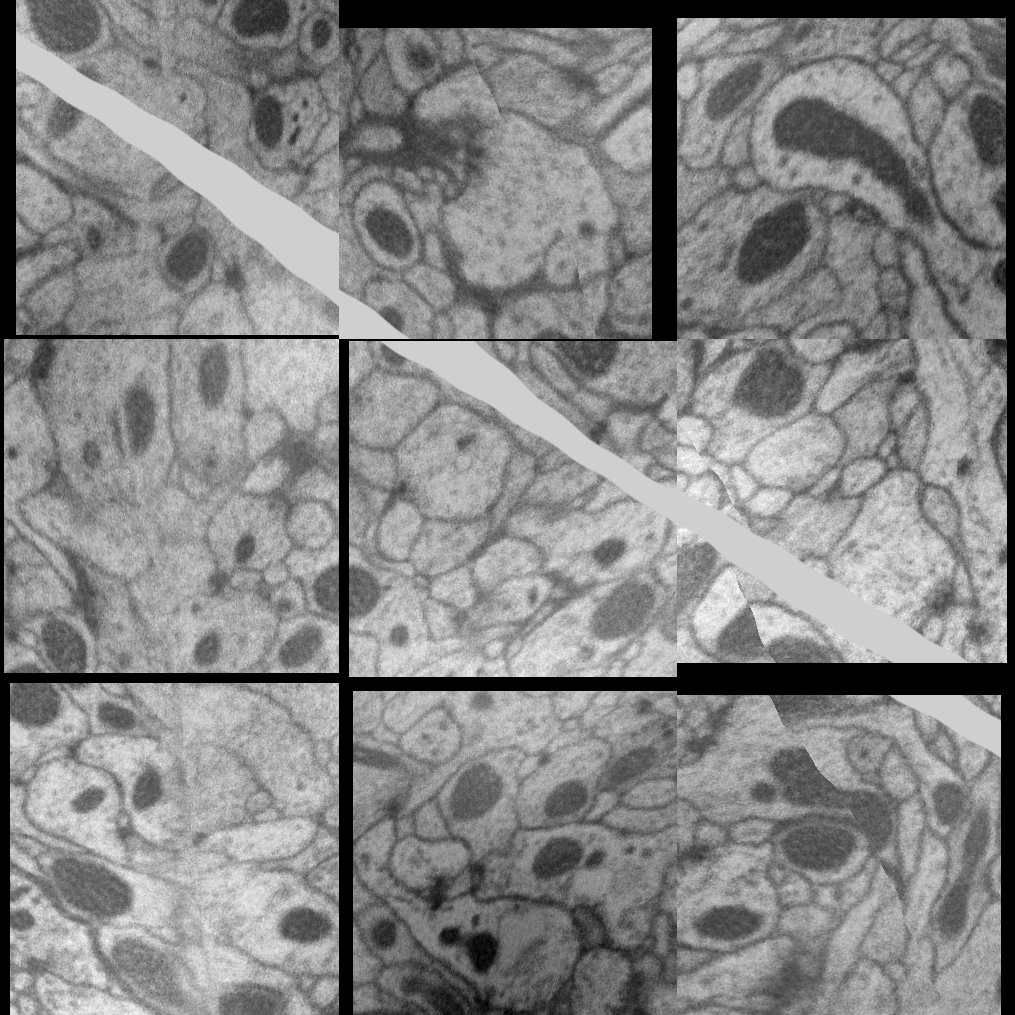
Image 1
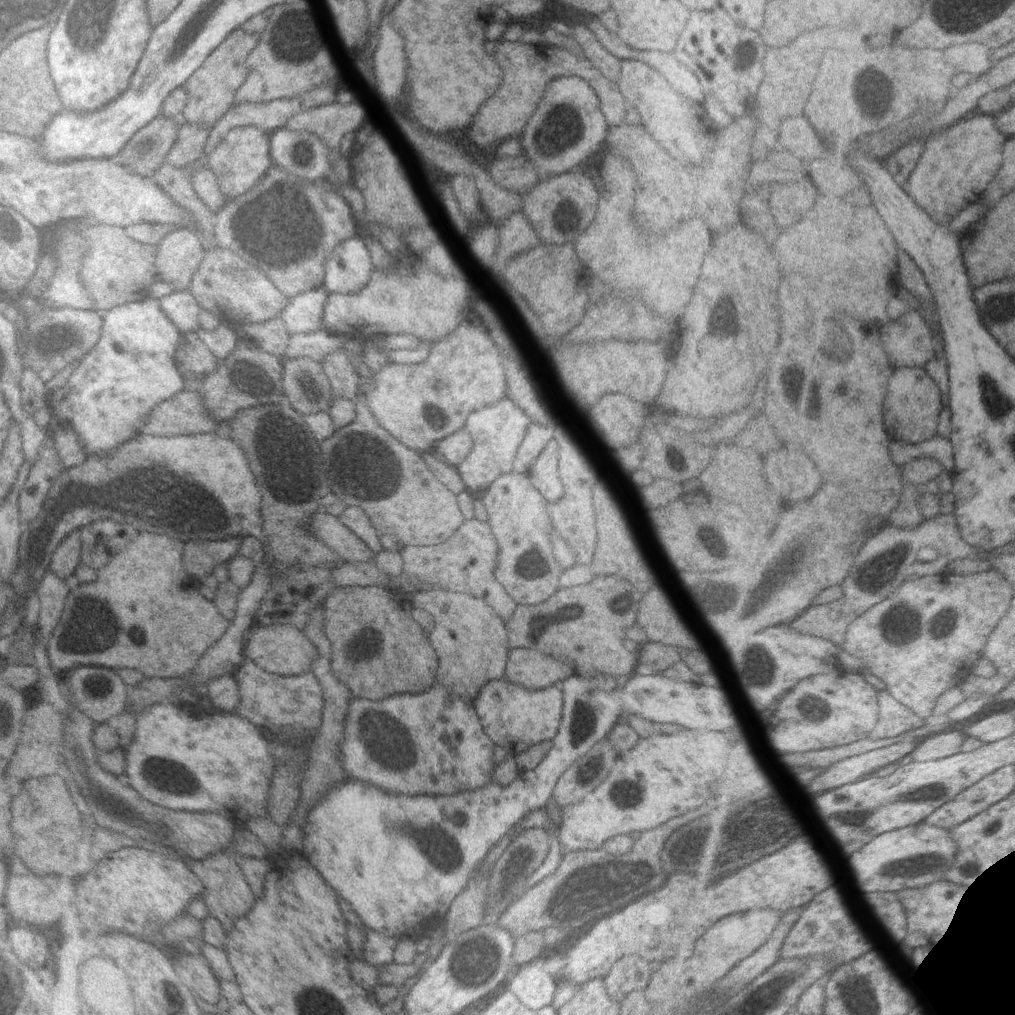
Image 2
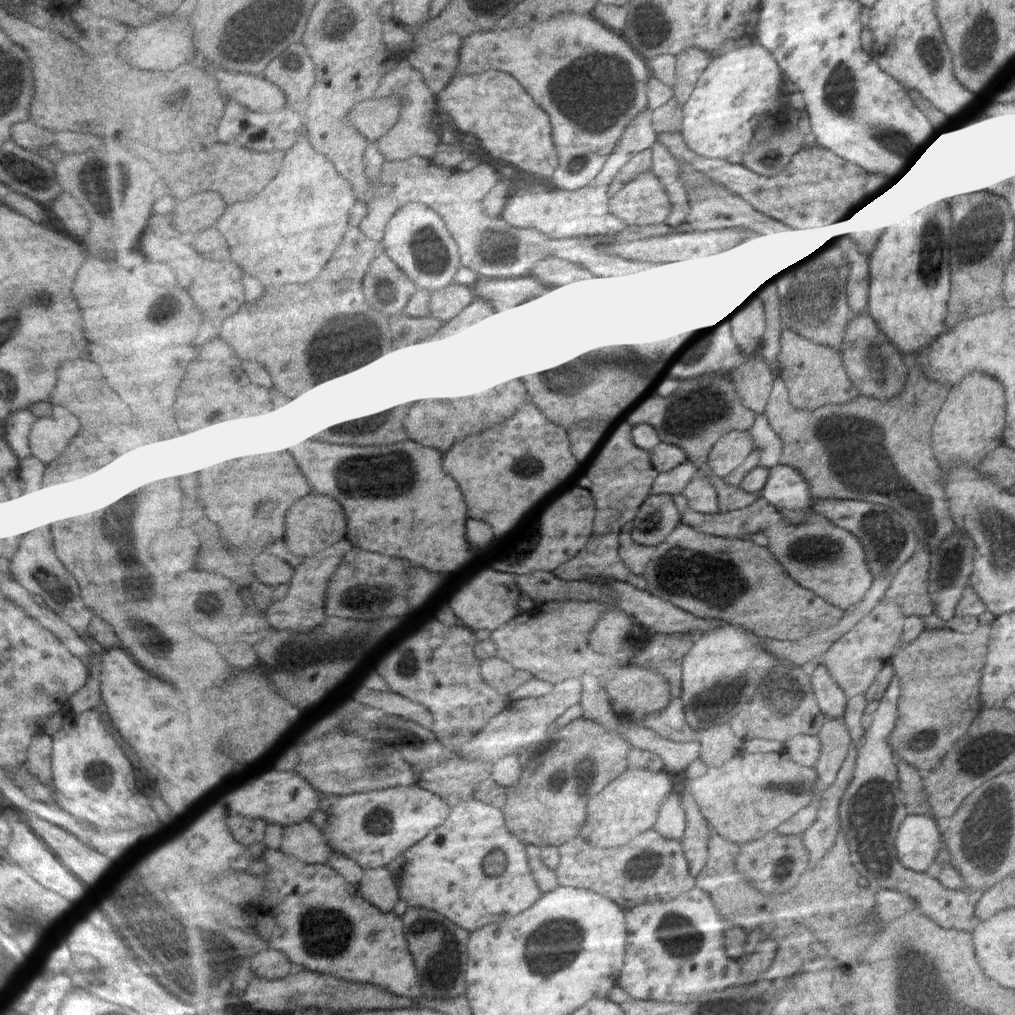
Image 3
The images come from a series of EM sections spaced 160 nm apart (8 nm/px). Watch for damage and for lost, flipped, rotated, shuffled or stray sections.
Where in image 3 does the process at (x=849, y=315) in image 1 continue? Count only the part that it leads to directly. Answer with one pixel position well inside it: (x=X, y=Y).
(x=817, y=192)

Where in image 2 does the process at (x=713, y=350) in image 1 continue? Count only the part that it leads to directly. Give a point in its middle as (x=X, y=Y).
(x=333, y=122)

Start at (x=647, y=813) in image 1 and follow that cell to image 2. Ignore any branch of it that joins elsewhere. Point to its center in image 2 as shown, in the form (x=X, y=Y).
(x=289, y=708)

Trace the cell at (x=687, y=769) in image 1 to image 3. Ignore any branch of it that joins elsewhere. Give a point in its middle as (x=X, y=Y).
(x=750, y=796)

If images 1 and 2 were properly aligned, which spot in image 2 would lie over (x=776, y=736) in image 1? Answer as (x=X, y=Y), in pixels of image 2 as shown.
(x=140, y=575)

